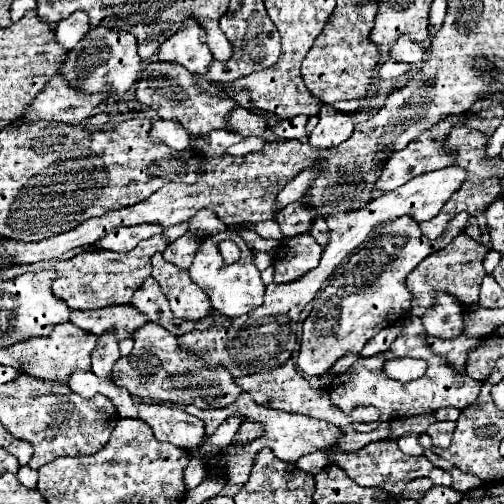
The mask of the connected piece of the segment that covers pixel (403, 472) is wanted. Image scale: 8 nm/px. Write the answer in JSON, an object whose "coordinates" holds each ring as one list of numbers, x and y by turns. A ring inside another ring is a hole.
{"coordinates":[[391,438,379,440,379,442,371,442,365,448,361,448,359,452,335,452,329,454,329,464,337,464,339,468,343,468,357,484,361,486,377,486,387,490,389,494,401,494,405,484,413,478,429,478,433,484,437,486,451,486,451,474,435,468,425,456,407,456,399,450,397,442]]}

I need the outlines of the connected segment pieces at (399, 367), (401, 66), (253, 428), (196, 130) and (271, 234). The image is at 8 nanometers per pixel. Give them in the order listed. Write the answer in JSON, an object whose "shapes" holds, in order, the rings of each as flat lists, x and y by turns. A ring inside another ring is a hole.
{"shapes":[[[393,358,385,362,385,374,399,382,411,382,425,374,427,362,417,358]],[[385,62,385,64,379,66,377,78,379,78,379,80,389,80,389,78,397,78,409,70,411,70,411,66,406,63]],[[243,422,237,436,233,438,233,442,251,442,253,438,259,438,261,436,261,426,259,424,253,424,253,422]],[[145,62,141,80,137,80,135,98,159,112,163,120,179,120,189,134,195,136,207,136,207,132,225,128,225,116,237,104,229,98,217,98,207,92,199,92,195,86,193,76,181,68,181,64,165,64,165,62]],[[267,220,267,222,259,222,253,226,253,230,259,234,259,236,265,236,265,238,273,238,277,242,281,242,285,236,281,236,281,228,275,220]]]}

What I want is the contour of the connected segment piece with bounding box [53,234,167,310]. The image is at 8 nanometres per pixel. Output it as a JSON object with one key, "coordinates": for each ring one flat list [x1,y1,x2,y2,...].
{"coordinates":[[157,234,127,254,115,254,109,250,87,248,69,260,61,260,55,264,57,278,53,280,53,292,67,302,71,310,95,310,113,304,129,304,133,292,143,284,143,280,151,274,151,256,155,252,163,252,167,246,163,234]]}

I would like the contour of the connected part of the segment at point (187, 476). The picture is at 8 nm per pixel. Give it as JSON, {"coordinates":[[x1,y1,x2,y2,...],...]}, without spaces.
{"coordinates":[[189,456,189,464,185,466,183,480,185,480,187,490,199,486,205,480,205,464,203,464,203,460,199,460,195,456]]}

